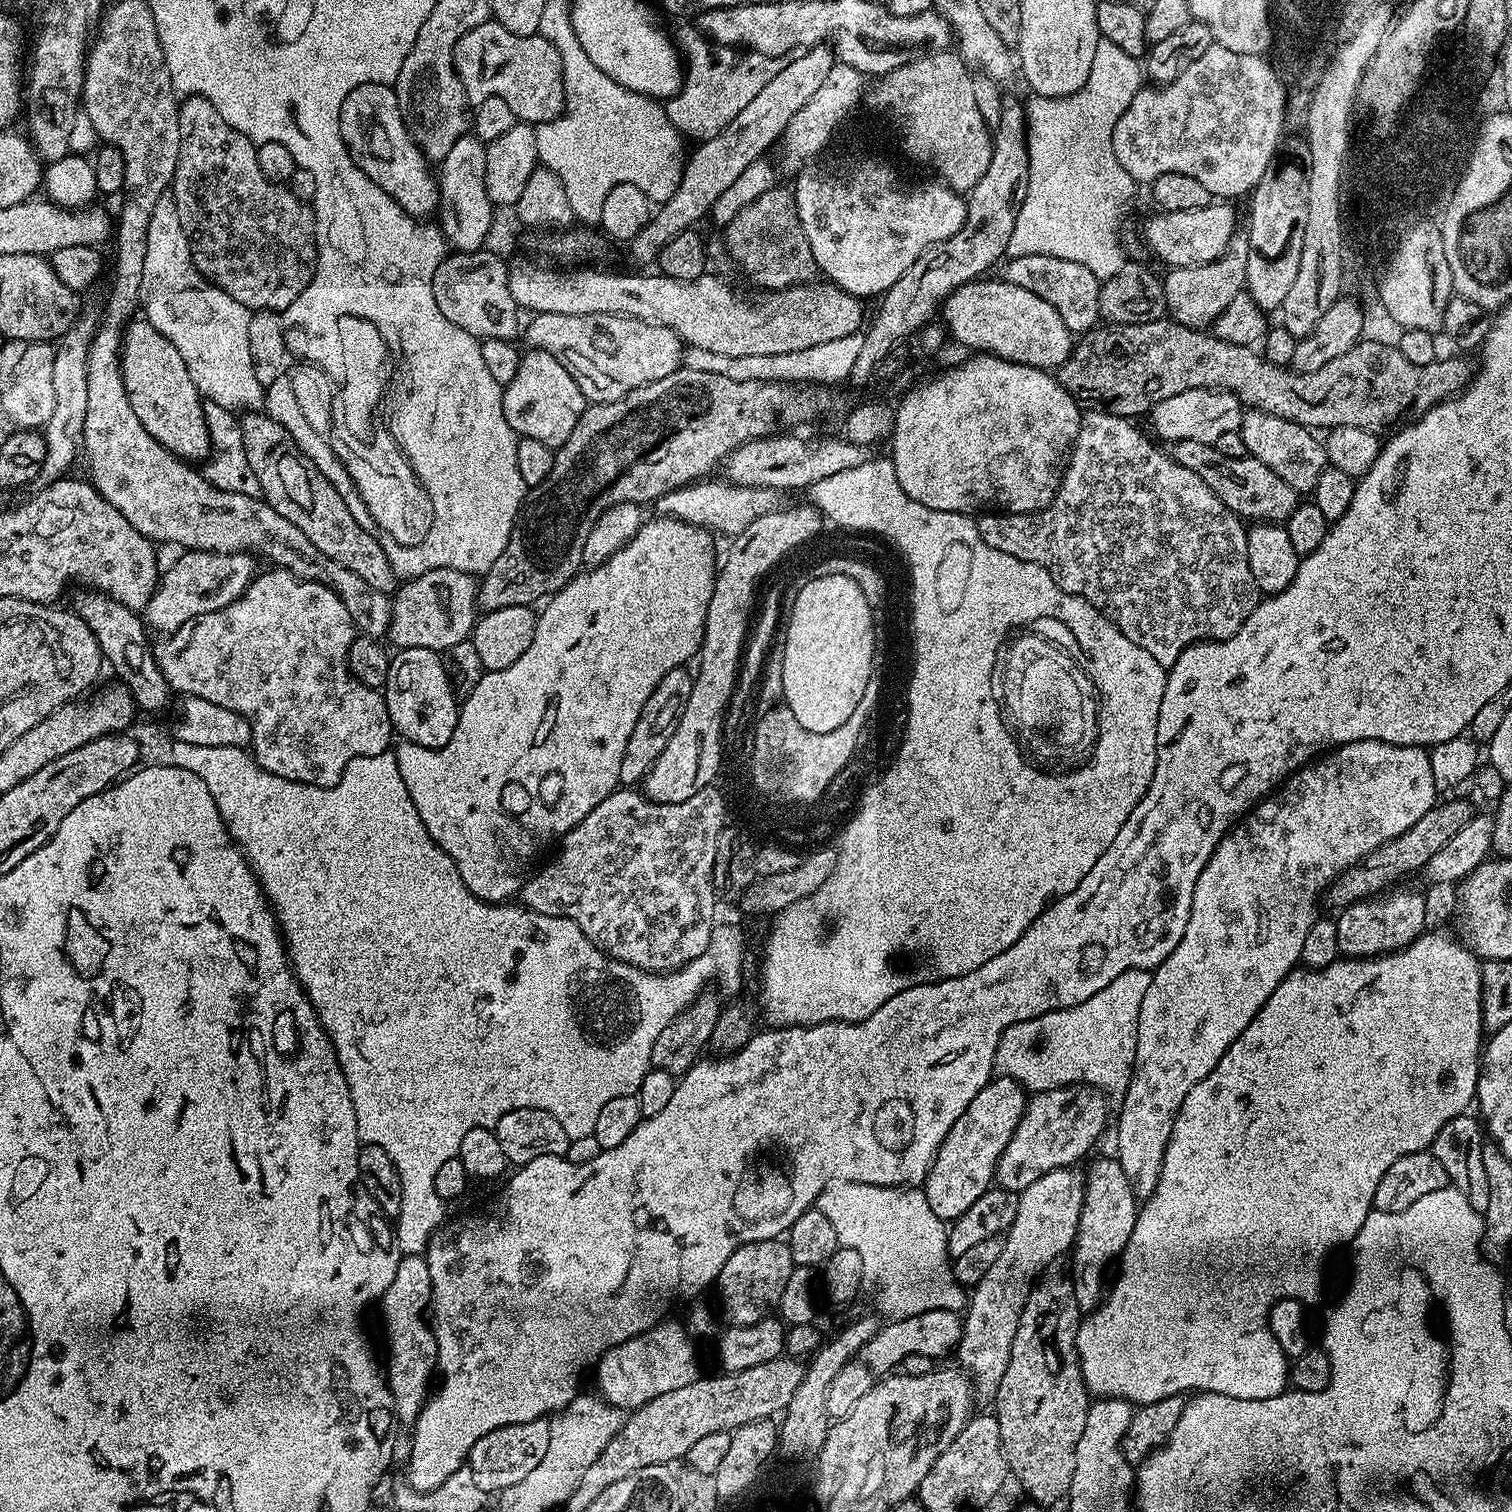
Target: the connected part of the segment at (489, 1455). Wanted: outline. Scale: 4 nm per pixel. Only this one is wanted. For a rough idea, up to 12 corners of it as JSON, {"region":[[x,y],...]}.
{"region":[[550,1423],[490,1430],[466,1472],[485,1494],[503,1493],[542,1462]]}

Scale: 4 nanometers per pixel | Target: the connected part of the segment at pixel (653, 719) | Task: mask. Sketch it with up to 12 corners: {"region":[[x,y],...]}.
{"region":[[681,666],[650,694],[622,754],[621,785],[639,785],[666,750],[694,676]]}

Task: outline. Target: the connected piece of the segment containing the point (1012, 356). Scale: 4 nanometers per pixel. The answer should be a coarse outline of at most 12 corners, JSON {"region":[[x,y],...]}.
{"region":[[1003,278],[945,298],[964,348],[1059,369],[1074,333],[1038,294]]}

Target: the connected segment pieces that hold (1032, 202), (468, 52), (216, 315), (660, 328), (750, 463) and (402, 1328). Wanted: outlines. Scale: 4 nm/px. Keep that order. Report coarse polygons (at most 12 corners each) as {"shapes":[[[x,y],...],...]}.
{"shapes":[[[1102,38],[1069,96],[1029,95],[1009,257],[1125,271],[1138,184],[1118,118],[1141,61]],[[495,22],[458,38],[469,105],[503,98],[533,126],[564,111],[545,36]],[[160,196],[138,300],[205,401],[265,407],[253,309],[205,280]],[[533,315],[529,349],[554,354],[585,401],[614,402],[681,367],[664,324]],[[764,436],[722,465],[727,483],[804,488],[854,470],[869,449]],[[404,1256],[379,1297],[395,1419],[430,1395],[434,1336],[427,1259]]]}

